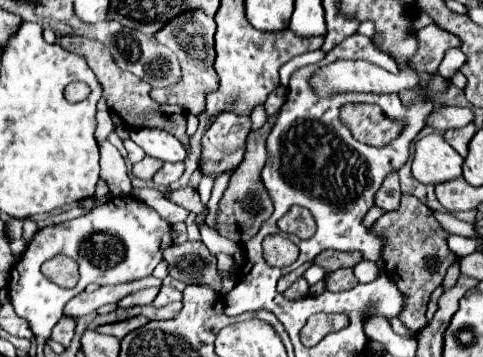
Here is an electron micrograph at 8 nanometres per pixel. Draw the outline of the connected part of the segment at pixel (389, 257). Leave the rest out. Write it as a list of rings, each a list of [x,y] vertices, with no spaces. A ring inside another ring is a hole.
[[[401,196],[401,204],[397,210],[383,214],[371,228],[373,234],[383,238],[381,258],[385,262],[385,274],[397,284],[397,288],[405,294],[407,306],[401,312],[399,320],[411,328],[421,330],[425,326],[427,300],[431,292],[443,282],[449,266],[455,264],[457,256],[447,246],[447,232],[433,218],[431,208],[419,202],[415,196]]]

